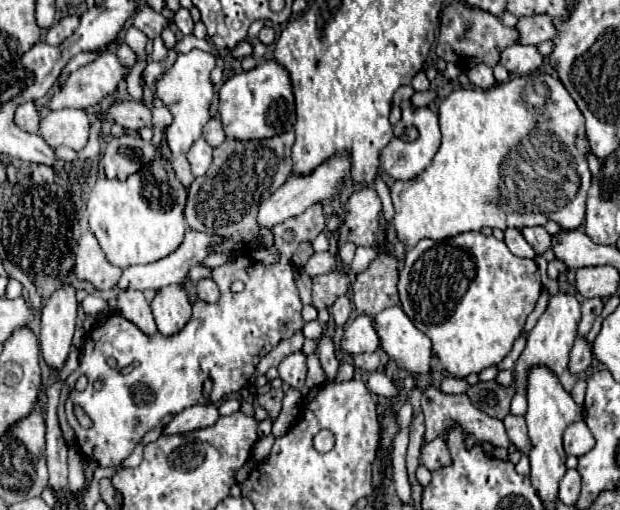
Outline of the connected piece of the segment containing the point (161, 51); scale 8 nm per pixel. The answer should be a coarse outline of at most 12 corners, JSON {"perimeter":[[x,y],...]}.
{"perimeter":[[163,38],[153,40],[151,58],[163,62],[167,58],[169,48]]}

